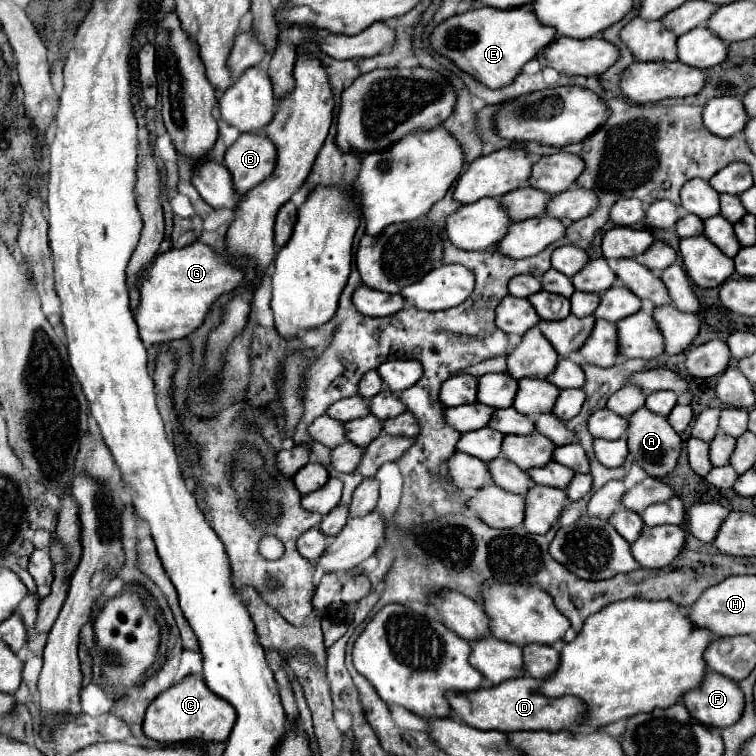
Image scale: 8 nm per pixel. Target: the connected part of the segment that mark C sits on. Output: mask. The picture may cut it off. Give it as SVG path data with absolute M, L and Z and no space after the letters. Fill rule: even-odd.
M189 674L179 684L161 692L149 704L145 722L143 722L143 732L145 732L145 736L149 736L157 742L165 742L165 744L185 742L185 740L225 742L235 724L235 716L237 714L233 712L233 706L229 702L225 702L223 698L215 696L207 688L207 684L203 682L201 676Z

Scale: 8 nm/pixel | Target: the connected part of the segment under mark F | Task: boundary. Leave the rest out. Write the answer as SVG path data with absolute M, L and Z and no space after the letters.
M707 672L703 684L685 692L683 700L697 722L713 728L737 724L745 708L745 696L737 682L717 676L717 672Z

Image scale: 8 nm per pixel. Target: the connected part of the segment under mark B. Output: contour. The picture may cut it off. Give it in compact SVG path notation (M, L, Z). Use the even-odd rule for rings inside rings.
M241 134L225 152L225 166L233 176L239 194L249 192L261 180L271 176L277 160L277 148L265 134Z

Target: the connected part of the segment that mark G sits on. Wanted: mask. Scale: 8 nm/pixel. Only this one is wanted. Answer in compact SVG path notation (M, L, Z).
M193 242L189 246L171 248L169 252L159 254L139 280L141 302L135 314L135 322L139 326L143 344L149 348L189 336L203 324L211 304L219 296L233 292L243 280L243 268L219 260L215 250L203 242Z

